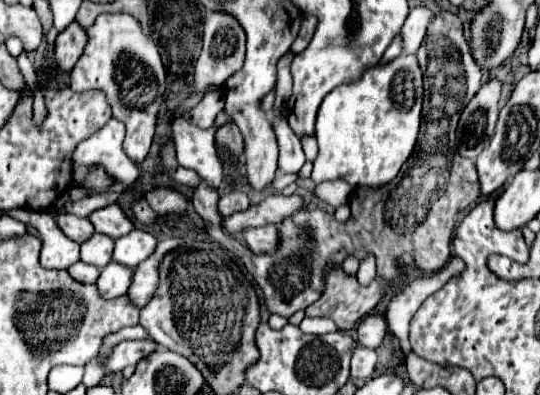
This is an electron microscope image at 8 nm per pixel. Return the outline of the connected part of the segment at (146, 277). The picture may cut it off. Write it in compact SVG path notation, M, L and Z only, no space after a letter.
M171 238L171 240L159 242L153 256L141 262L141 266L137 266L137 270L133 272L131 288L127 290L127 296L137 304L137 308L145 306L145 302L149 302L149 298L153 296L153 290L157 288L157 266L161 266L161 254L173 250L173 246L179 246L181 242L185 240Z

